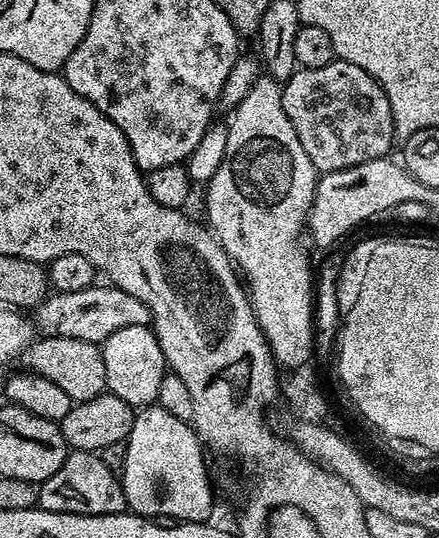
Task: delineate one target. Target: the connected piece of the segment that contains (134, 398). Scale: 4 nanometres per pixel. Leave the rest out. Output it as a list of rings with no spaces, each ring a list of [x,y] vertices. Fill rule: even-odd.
[[[129,325],[126,329],[117,329],[117,333],[109,336],[101,345],[101,350],[104,357],[106,390],[110,394],[121,397],[121,401],[125,401],[136,409],[152,406],[158,400],[161,381],[163,376],[168,374],[169,368],[165,353],[150,326]]]

